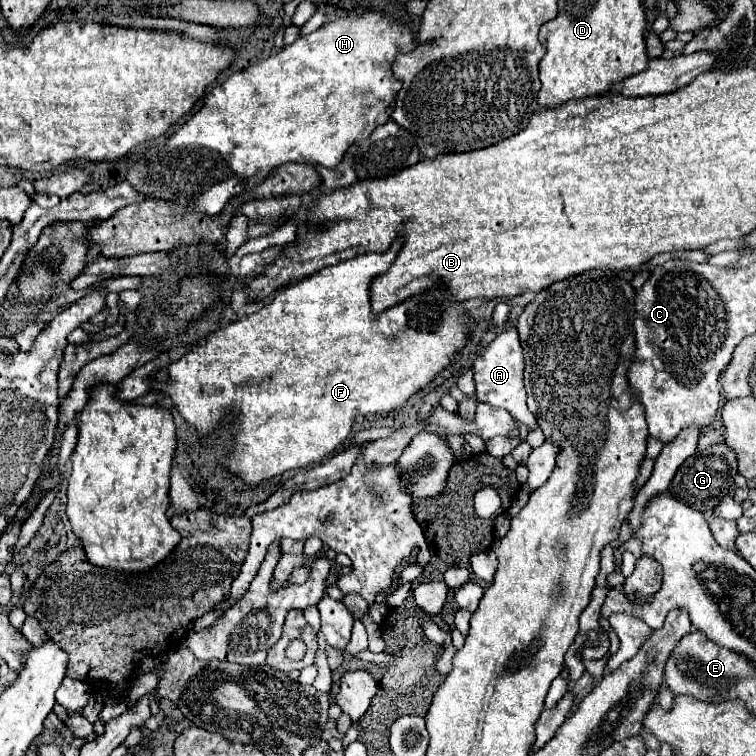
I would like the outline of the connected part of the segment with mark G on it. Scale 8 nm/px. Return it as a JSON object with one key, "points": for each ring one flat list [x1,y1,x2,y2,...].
{"points":[[725,443,711,445,705,451,699,451,683,461,683,465,677,469,673,477,671,493,683,503,687,503,689,507,707,513,713,511,719,505,719,501,729,493,735,475,737,475,737,461,733,459,729,447,725,447]]}

